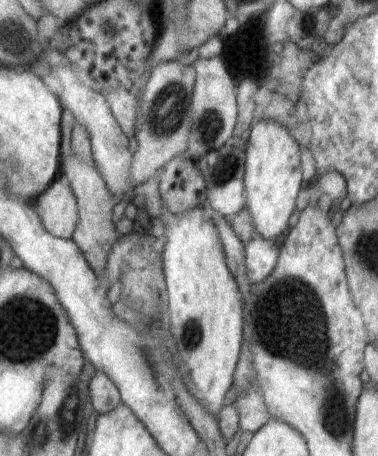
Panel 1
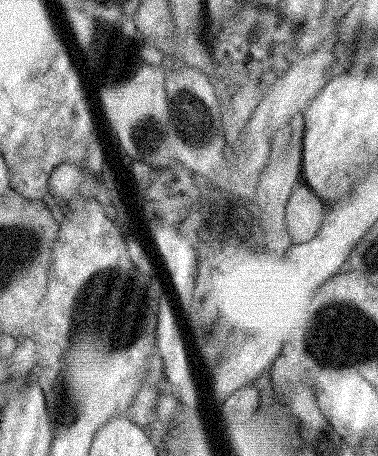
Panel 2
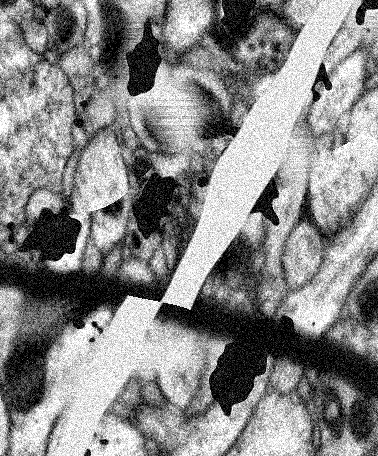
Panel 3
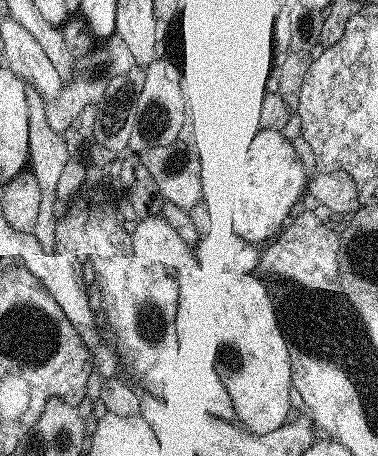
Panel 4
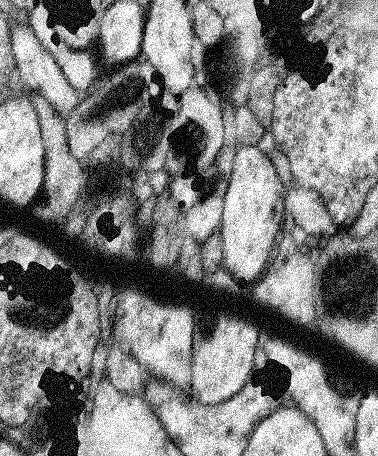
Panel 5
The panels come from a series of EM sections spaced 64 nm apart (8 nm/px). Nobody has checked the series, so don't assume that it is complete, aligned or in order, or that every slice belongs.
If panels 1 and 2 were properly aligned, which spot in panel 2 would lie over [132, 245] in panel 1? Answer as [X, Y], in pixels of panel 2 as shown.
[233, 249]

